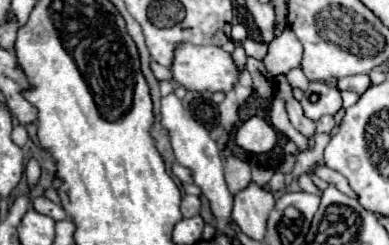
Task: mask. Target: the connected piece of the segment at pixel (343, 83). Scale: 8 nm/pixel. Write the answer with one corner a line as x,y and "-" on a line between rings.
358,74
358,76
346,76
346,78
340,78
336,82
336,88
338,90
354,90
358,94
364,94
366,88
370,86
370,78
366,74

